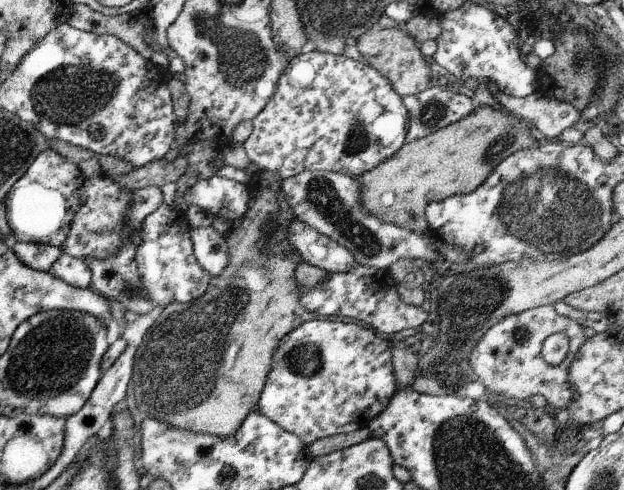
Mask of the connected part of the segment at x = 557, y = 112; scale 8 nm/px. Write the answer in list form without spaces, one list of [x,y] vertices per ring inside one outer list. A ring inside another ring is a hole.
[[[497,91],[495,100],[515,117],[525,121],[529,120],[535,128],[545,134],[548,140],[556,140],[562,130],[573,126],[580,119],[580,112],[573,105],[568,102],[559,102],[556,98],[545,98],[545,95],[540,92],[528,97],[514,97]]]

